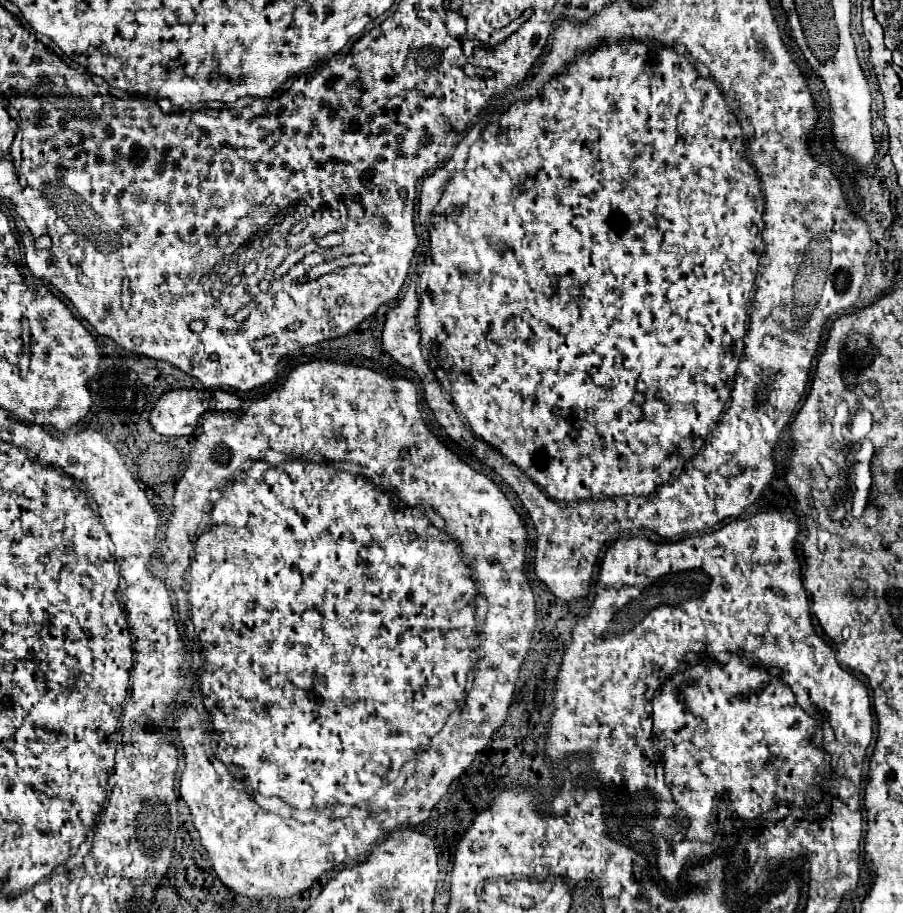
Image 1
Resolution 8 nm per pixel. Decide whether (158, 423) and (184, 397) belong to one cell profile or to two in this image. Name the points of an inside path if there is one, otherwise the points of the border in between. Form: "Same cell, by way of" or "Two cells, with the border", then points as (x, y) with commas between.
Same cell, by way of (171, 404)

